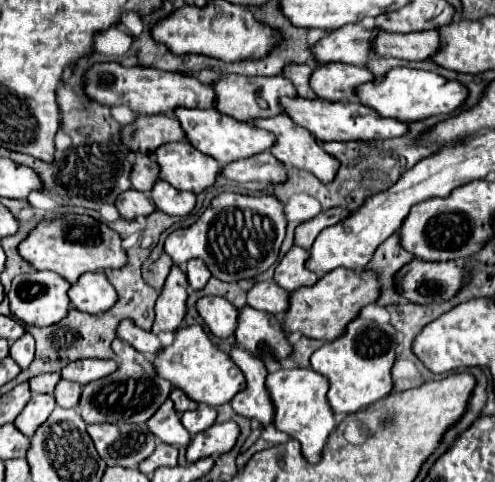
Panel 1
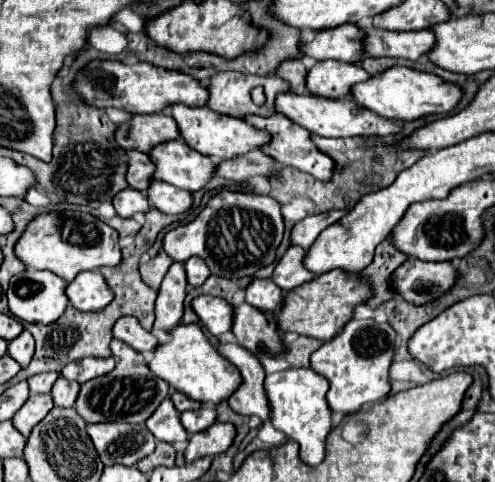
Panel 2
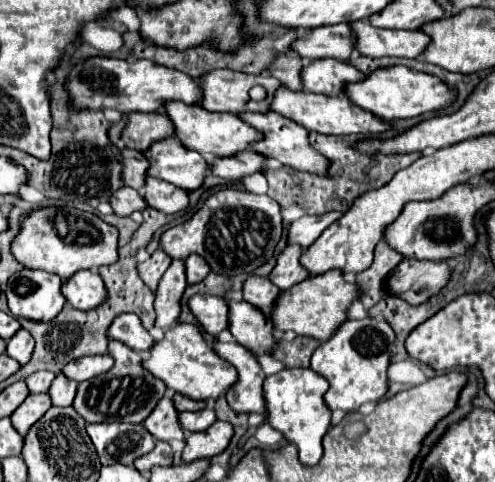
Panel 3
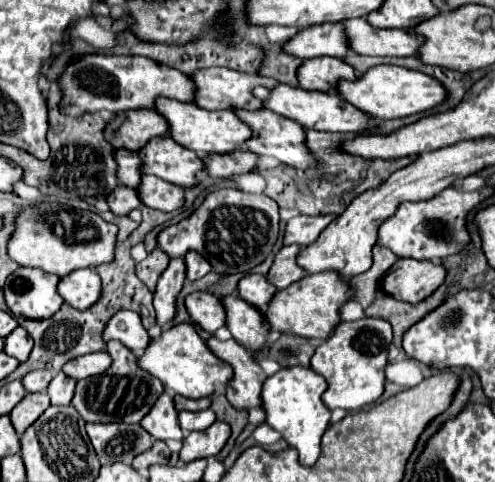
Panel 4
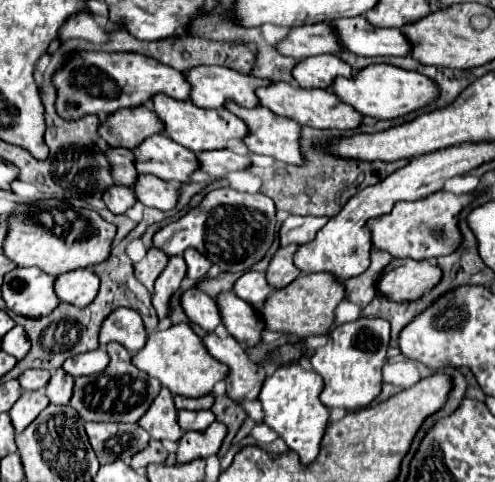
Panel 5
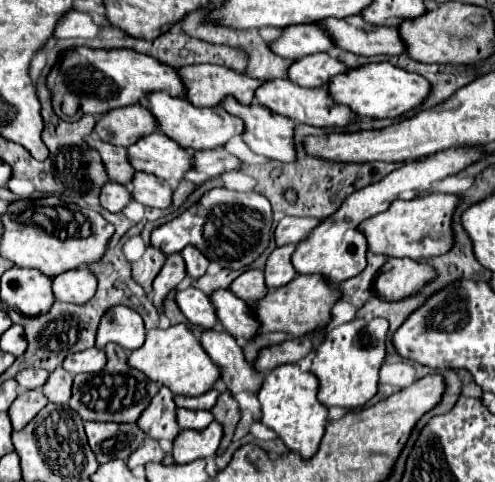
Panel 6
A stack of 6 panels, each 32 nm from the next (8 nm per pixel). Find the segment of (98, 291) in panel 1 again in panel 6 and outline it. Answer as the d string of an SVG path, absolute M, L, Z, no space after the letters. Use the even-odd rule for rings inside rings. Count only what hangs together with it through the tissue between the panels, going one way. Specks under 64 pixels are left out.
M68 270L52 278L54 298L60 302L84 304L96 292L96 276L90 270Z

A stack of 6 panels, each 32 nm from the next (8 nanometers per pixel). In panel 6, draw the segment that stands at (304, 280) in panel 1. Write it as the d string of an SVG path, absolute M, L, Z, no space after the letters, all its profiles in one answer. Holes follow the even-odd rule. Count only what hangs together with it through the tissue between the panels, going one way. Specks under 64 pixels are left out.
M294 244L280 246L280 248L274 248L274 252L268 256L266 268L264 268L268 288L278 288L282 284L288 284L296 276L294 268L290 264L290 256L292 256L294 248L296 248Z

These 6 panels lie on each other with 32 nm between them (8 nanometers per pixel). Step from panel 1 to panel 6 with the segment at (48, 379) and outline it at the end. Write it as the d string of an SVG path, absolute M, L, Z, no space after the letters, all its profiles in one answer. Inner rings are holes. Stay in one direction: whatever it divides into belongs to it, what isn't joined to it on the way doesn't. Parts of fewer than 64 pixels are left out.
M26 368L26 370L22 370L22 372L18 372L16 374L16 382L18 382L18 386L22 388L22 390L32 390L32 388L40 388L44 382L46 382L46 378L48 378L48 372L44 372L44 370L36 370L36 368Z

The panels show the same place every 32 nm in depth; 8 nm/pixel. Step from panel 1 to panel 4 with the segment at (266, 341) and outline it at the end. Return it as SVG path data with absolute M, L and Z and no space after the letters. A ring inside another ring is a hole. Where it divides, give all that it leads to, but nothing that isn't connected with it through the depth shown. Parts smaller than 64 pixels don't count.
M222 296L220 302L226 312L226 328L234 340L252 352L264 348L268 322L264 320L262 312L236 296Z

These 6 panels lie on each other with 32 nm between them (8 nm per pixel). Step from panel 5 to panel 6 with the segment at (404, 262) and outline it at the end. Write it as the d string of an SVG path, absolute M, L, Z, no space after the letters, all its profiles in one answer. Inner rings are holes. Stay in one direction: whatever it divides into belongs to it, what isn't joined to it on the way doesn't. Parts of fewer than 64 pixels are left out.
M388 258L372 284L372 294L384 300L402 300L404 296L418 292L432 276L432 268L424 262L412 258Z

